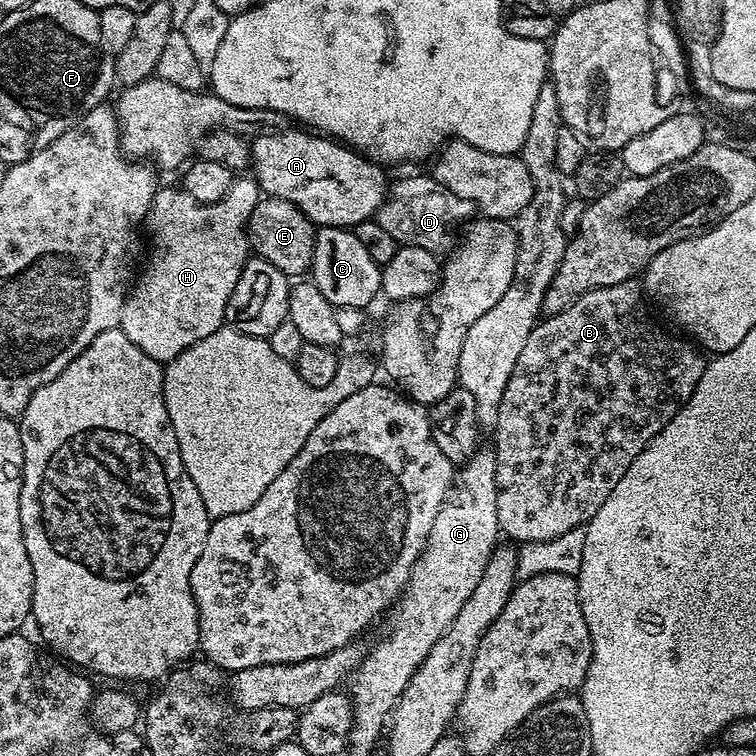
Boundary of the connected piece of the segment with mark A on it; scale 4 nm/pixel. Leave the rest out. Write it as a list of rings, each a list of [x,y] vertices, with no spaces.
[[[289,126],[283,132],[271,132],[265,136],[255,137],[251,141],[252,163],[251,171],[255,181],[260,185],[261,193],[278,198],[286,198],[286,202],[294,202],[312,219],[313,224],[325,228],[355,229],[364,220],[375,217],[376,211],[388,196],[390,179],[383,167],[375,160],[361,156],[359,151],[353,150],[335,139],[324,134],[313,134],[308,130],[295,132],[295,127]]]

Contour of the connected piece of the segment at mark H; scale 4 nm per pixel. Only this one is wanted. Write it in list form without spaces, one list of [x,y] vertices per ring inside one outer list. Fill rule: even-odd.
[[[161,187],[157,191],[146,217],[146,228],[152,231],[152,253],[148,256],[148,265],[145,266],[144,273],[142,273],[142,268],[142,271],[135,277],[134,283],[131,285],[128,297],[125,298],[124,305],[122,306],[122,314],[120,315],[120,323],[118,325],[120,331],[126,334],[126,338],[130,338],[130,342],[134,342],[134,346],[138,346],[138,350],[150,354],[150,358],[167,362],[174,359],[178,354],[182,354],[190,346],[197,344],[202,338],[214,334],[222,327],[226,302],[230,302],[230,294],[234,294],[234,286],[238,286],[238,274],[242,274],[244,264],[250,258],[247,230],[250,214],[254,214],[252,204],[221,204],[220,201],[213,204],[203,204],[202,202],[184,204],[184,191],[179,187]]]

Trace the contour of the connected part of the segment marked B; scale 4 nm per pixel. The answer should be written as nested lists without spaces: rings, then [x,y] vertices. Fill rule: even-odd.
[[[639,279],[590,290],[566,310],[541,319],[526,338],[494,425],[496,509],[500,531],[509,541],[550,542],[566,530],[587,525],[634,458],[694,394],[706,363],[701,349],[663,332],[652,321],[644,296]]]

